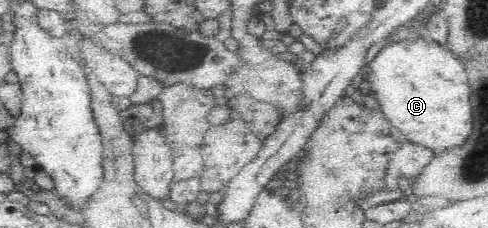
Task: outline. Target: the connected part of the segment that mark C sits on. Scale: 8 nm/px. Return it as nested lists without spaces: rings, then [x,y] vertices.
[[[414,39],[414,43],[408,45],[384,45],[376,51],[364,75],[386,121],[398,129],[398,133],[404,133],[408,144],[430,149],[434,157],[466,145],[472,133],[472,95],[458,59],[444,53],[442,47],[422,39]]]

